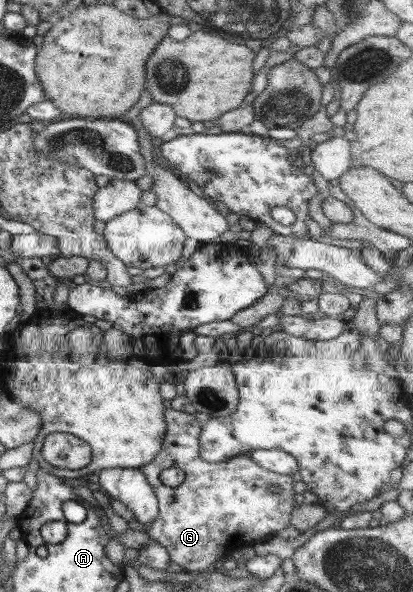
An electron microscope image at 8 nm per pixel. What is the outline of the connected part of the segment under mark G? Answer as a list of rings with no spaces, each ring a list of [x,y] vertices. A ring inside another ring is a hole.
[[[165,408],[163,423],[163,437],[158,452],[150,462],[137,469],[145,476],[157,499],[158,515],[145,533],[151,540],[165,548],[172,568],[180,569],[192,576],[206,573],[225,548],[238,549],[240,545],[249,542],[264,542],[289,526],[292,510],[296,506],[293,501],[291,475],[264,470],[254,464],[250,457],[243,455],[234,456],[224,462],[206,462],[199,457],[199,432],[202,422],[198,421],[193,414]],[[172,466],[180,468],[184,473],[184,480],[173,489],[162,485],[158,479],[158,474],[164,468],[172,468]],[[268,486],[276,486],[278,492],[268,491]]]

